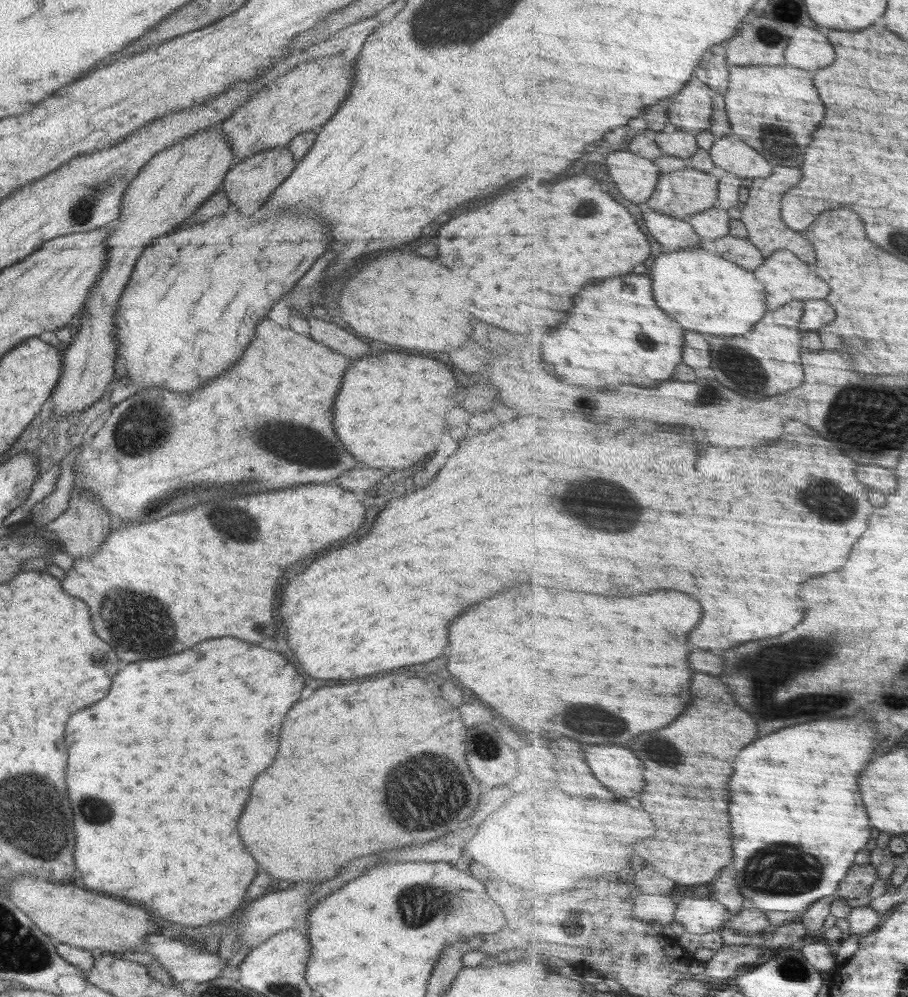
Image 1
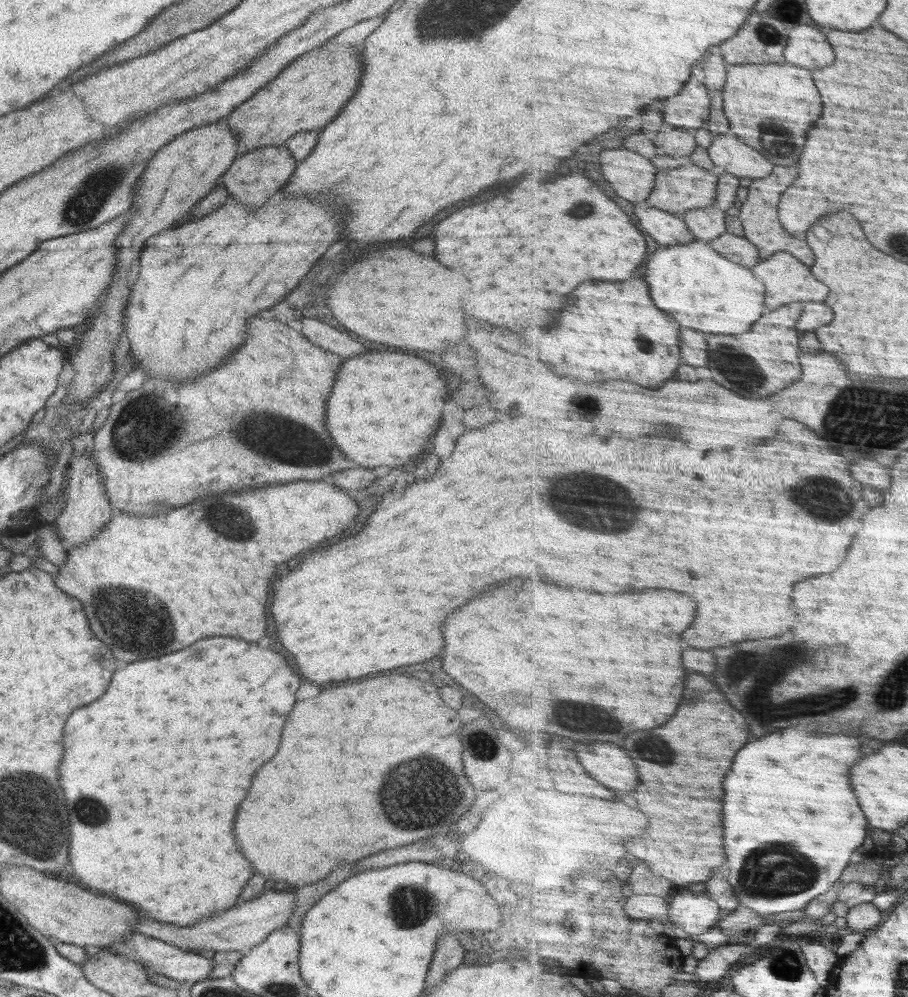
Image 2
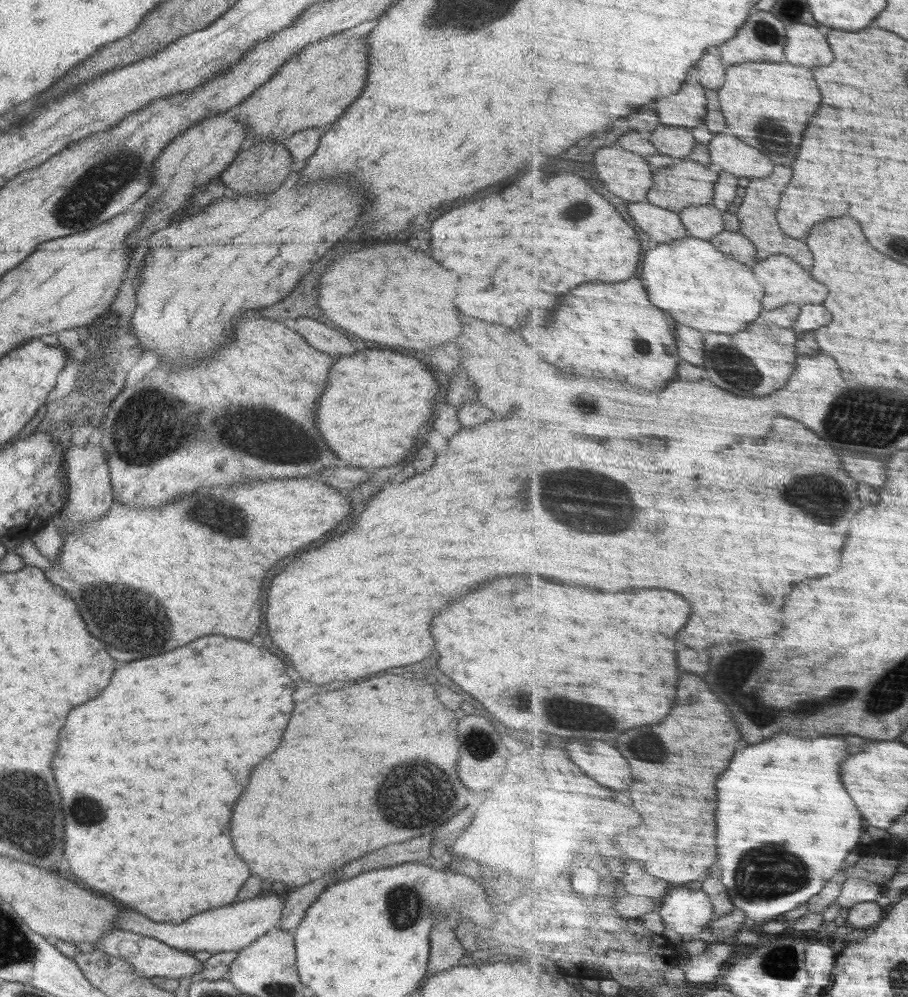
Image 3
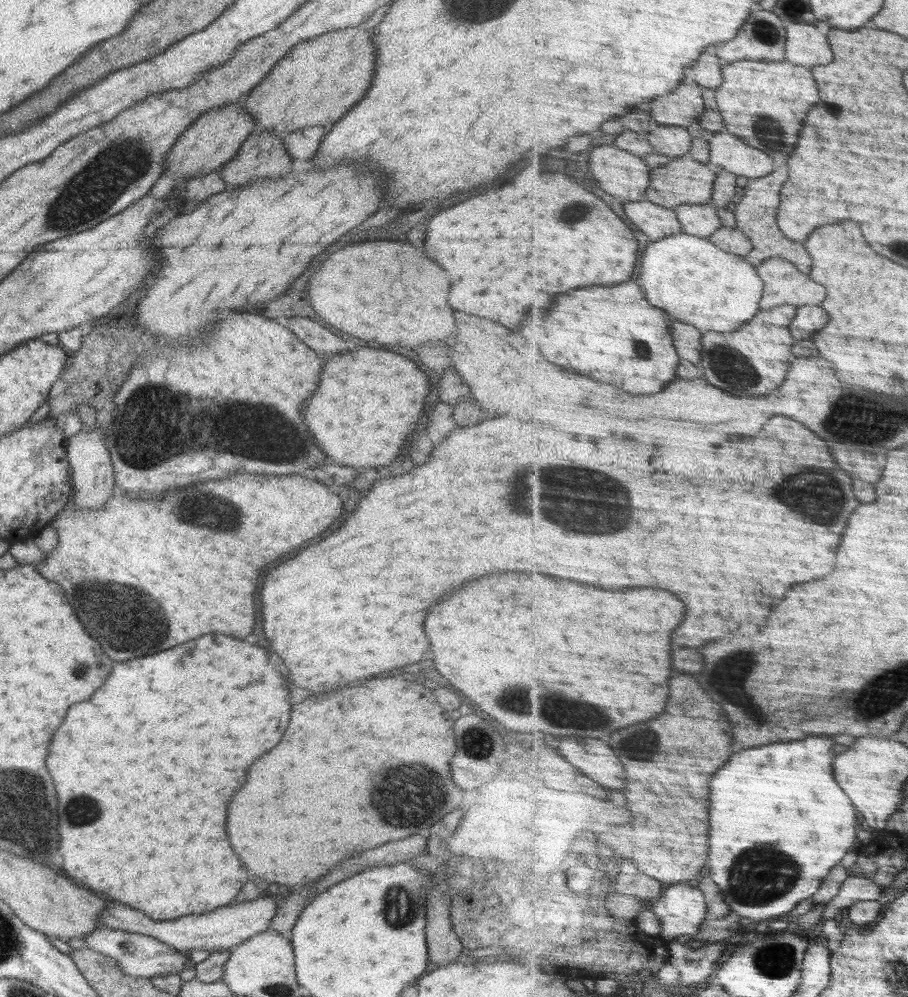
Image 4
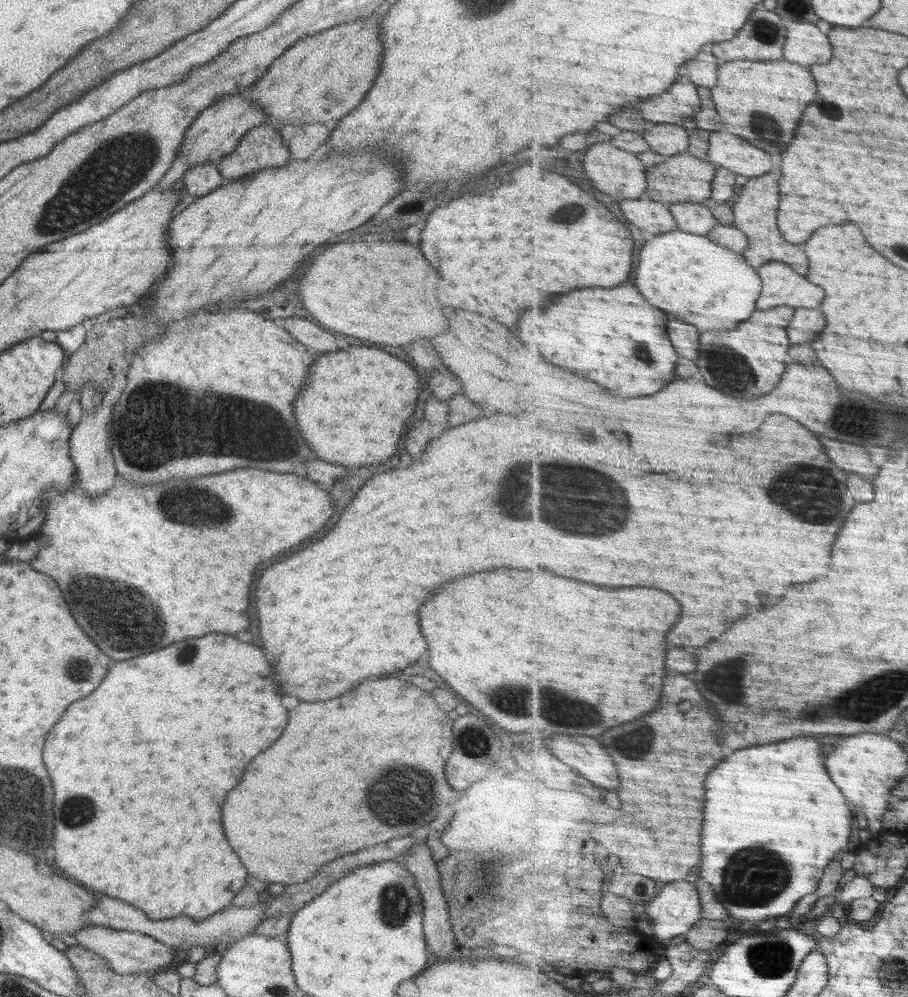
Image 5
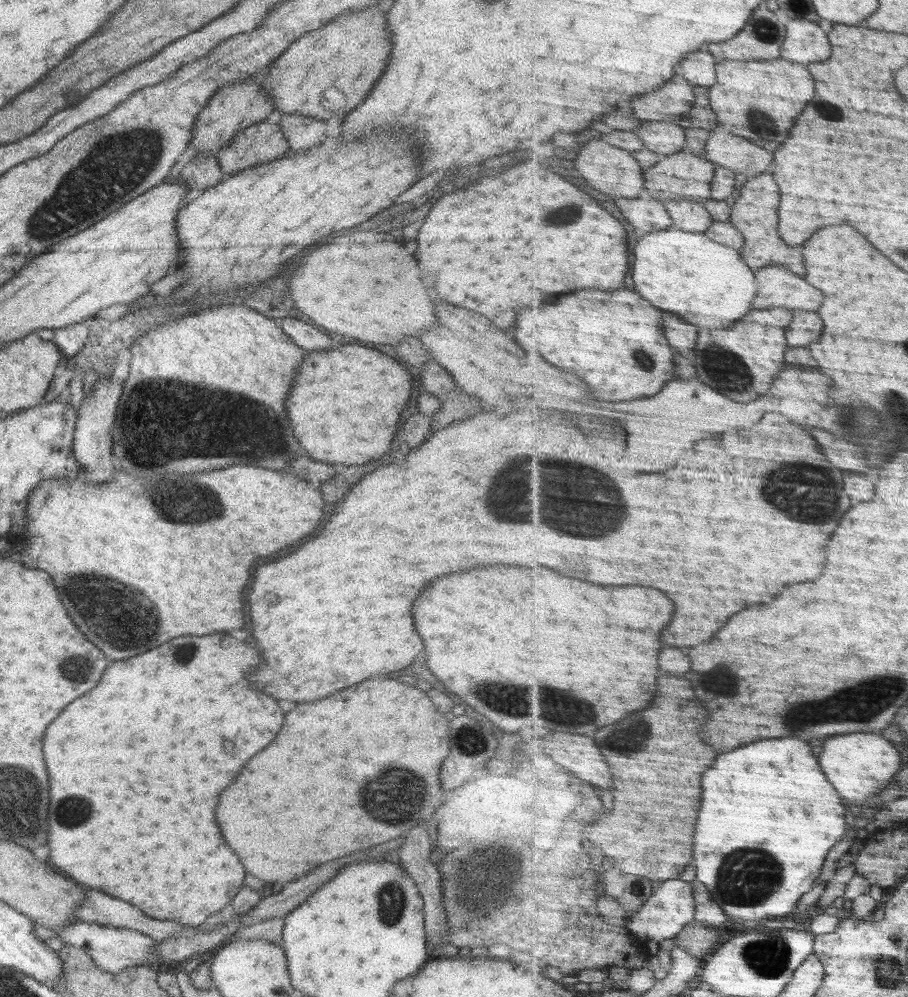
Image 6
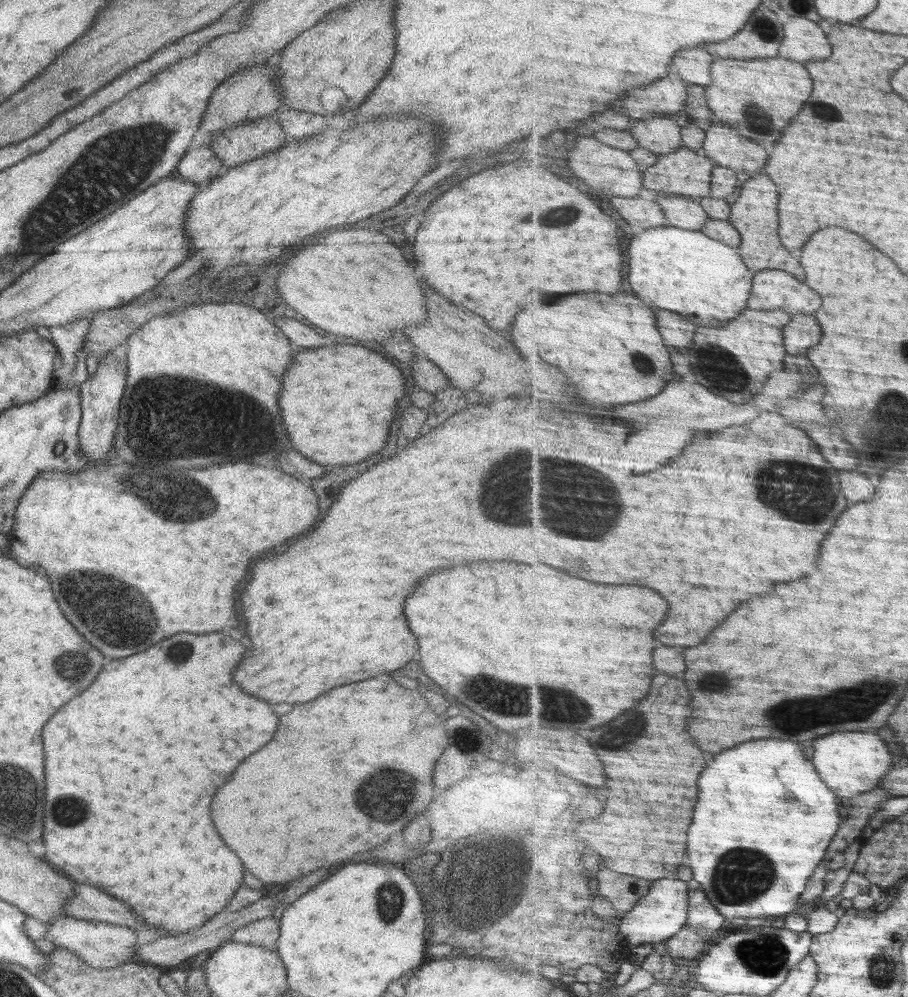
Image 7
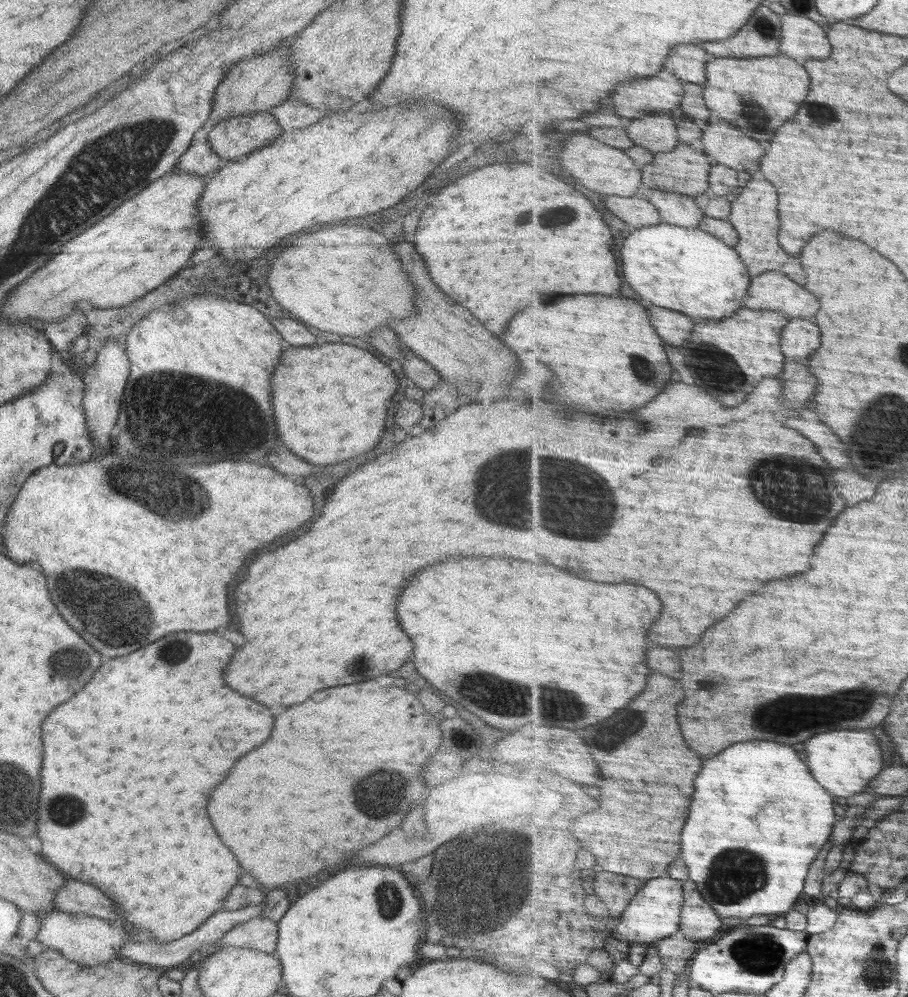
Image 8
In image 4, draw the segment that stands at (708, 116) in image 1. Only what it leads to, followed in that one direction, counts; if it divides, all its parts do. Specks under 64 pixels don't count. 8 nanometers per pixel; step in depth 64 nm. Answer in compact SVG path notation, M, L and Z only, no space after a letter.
M686 74L686 78L674 92L656 97L645 107L652 112L654 121L661 125L687 127L706 113L704 86L698 84L693 75Z

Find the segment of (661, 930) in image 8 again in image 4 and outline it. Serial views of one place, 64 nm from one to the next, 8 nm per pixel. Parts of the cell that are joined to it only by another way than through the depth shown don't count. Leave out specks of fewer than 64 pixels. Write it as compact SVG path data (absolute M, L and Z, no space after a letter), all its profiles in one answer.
M676 883L667 886L663 896L653 901L652 910L662 925L660 937L673 942L684 934L696 935L708 919L708 900L699 887Z

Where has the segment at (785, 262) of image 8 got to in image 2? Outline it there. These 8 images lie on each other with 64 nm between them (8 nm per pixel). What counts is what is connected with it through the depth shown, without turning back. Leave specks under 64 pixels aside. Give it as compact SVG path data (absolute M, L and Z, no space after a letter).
M778 166L776 172L772 176L766 178L755 179L749 187L749 196L747 201L740 206L739 217L744 222L746 228L746 237L748 237L761 250L762 261L778 254L780 252L792 252L796 258L799 258L808 264L814 266L816 264L816 254L812 252L810 244L792 236L780 220L778 210L780 210L780 202L784 192L798 180L798 168L788 168L788 166Z

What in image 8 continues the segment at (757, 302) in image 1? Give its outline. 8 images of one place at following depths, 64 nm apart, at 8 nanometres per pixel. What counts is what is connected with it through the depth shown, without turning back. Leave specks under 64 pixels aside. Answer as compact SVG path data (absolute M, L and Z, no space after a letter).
M662 222L628 236L622 256L630 284L648 300L690 314L692 318L728 318L744 306L754 277L740 254L720 237L698 227Z

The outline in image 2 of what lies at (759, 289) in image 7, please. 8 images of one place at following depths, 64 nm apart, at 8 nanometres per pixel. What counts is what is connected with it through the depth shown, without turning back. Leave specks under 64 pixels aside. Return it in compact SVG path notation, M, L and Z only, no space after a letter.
M780 252L760 261L753 270L755 275L767 285L766 304L768 309L772 311L795 302L824 302L828 298L828 294L830 294L830 286L820 282L812 274L812 270L790 252Z

